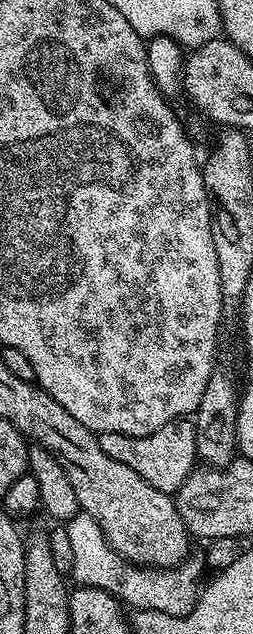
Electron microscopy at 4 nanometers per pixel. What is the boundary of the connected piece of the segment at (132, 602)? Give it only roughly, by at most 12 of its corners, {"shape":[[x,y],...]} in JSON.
{"shape":[[91,515],[65,526],[72,581],[133,610],[193,611],[200,557],[154,570],[109,546]]}

